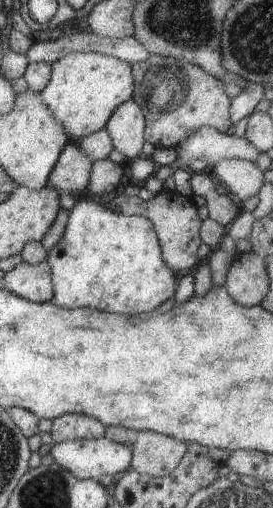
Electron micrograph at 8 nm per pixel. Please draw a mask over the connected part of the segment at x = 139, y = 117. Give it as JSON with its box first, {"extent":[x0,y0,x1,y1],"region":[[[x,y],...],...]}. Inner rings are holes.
{"extent":[103,99,145,159],"region":[[[130,99],[114,109],[103,128],[110,136],[112,147],[124,158],[132,159],[141,155],[145,123],[142,110]]]}

